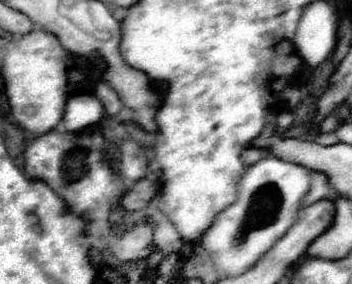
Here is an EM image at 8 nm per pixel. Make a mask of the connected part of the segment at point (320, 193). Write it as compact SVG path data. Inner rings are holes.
M313 171L313 179L311 179L311 189L307 193L307 197L303 199L303 205L311 205L319 199L325 199L333 193L329 181L327 181L327 175L325 173L319 173L319 171Z

